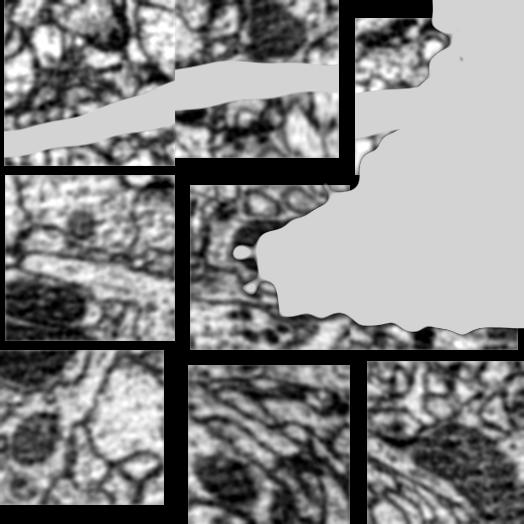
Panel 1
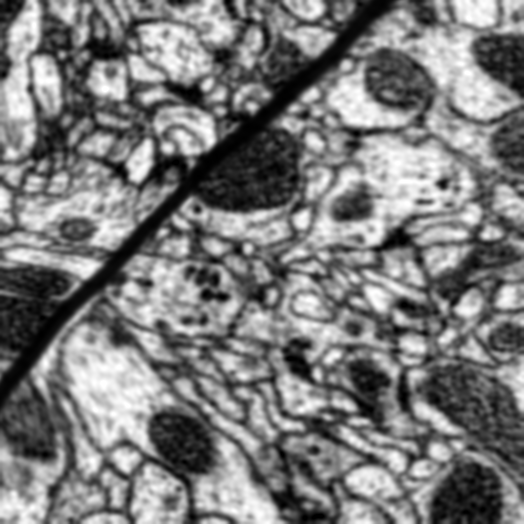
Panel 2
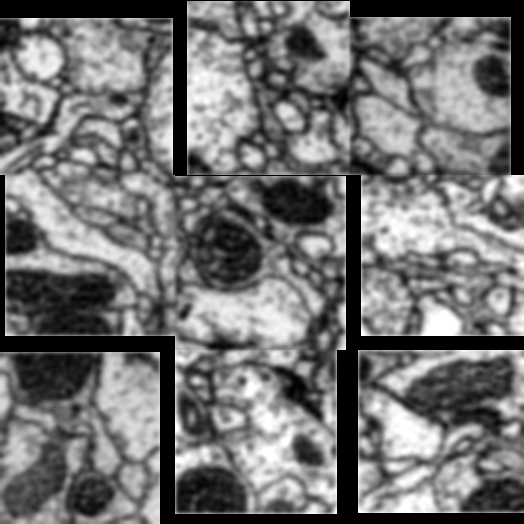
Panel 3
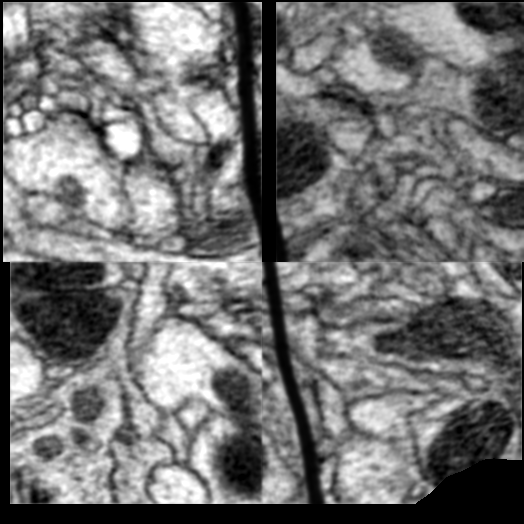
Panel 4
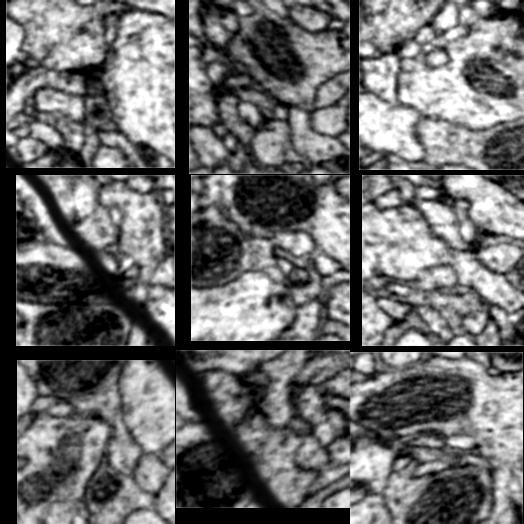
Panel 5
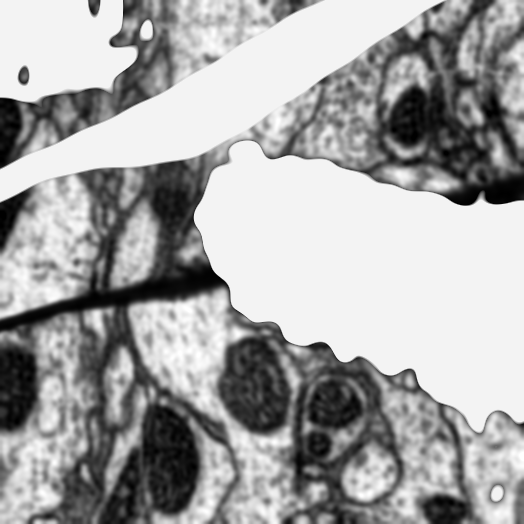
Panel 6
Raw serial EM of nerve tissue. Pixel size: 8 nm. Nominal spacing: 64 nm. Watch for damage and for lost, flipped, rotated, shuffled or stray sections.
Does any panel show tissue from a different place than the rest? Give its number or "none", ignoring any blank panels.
6

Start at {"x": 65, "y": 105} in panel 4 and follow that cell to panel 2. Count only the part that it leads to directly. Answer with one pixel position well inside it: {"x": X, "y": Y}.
{"x": 100, "y": 144}

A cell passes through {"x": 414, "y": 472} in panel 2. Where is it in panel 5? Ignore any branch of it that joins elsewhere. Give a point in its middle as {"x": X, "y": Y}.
{"x": 425, "y": 468}

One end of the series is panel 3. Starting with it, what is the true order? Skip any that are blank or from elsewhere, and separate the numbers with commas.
3, 5, 4, 1, 2

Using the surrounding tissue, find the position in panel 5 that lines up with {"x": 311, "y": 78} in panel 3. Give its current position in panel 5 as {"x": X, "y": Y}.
{"x": 279, "y": 83}

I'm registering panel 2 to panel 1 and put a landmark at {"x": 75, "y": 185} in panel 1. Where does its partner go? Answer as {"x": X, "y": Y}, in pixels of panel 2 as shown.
{"x": 73, "y": 201}

